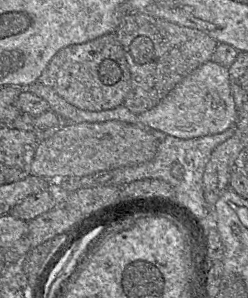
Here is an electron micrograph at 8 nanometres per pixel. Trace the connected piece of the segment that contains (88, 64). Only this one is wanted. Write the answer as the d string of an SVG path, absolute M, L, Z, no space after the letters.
M116 32L58 51L41 80L68 103L87 111L104 111L123 104L131 87L131 74Z

